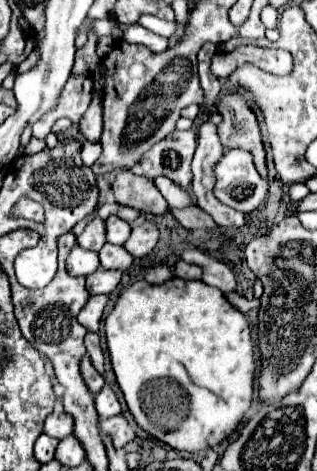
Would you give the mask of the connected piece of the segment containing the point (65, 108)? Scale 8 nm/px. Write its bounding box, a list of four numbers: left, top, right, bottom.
[32,72,92,140]

